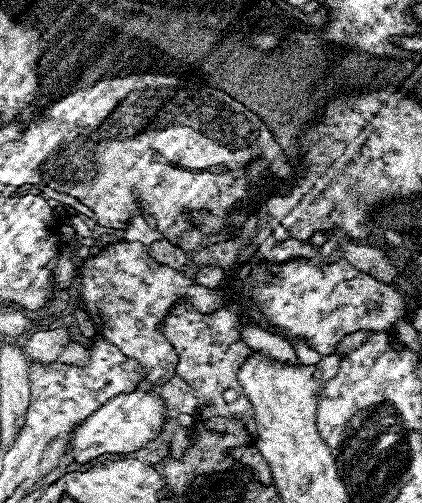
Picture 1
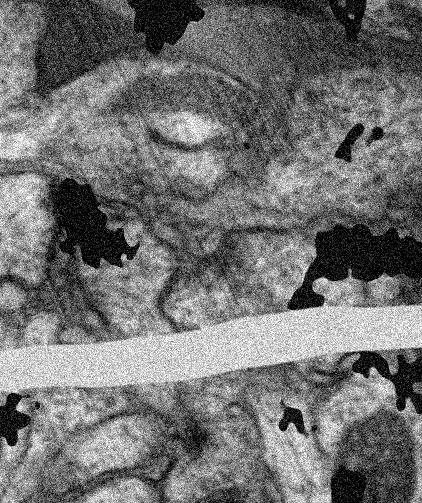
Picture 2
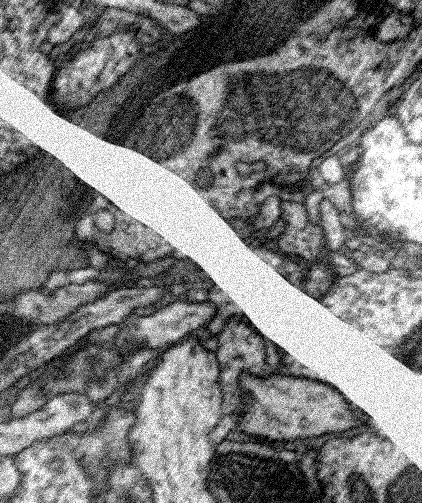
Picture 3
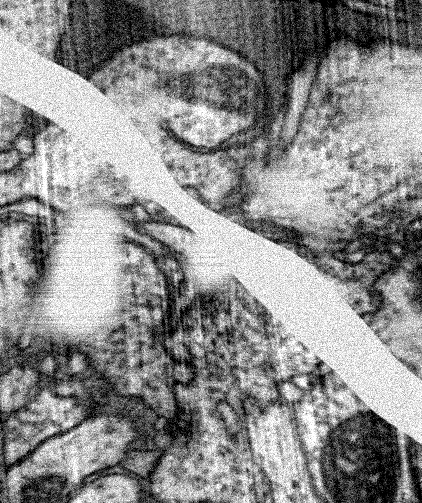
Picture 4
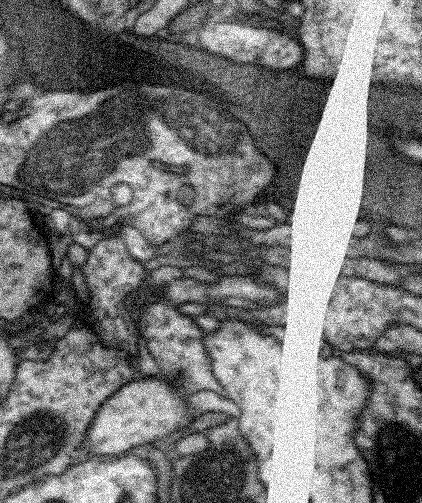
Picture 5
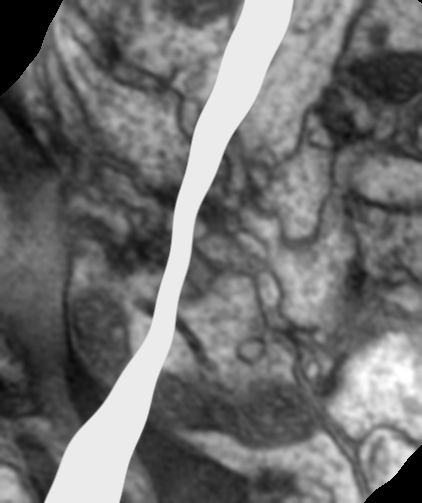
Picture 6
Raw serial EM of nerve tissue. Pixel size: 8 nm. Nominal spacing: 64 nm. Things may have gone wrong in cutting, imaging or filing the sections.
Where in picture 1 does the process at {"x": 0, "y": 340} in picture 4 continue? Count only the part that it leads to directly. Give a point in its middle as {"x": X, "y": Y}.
{"x": 14, "y": 264}

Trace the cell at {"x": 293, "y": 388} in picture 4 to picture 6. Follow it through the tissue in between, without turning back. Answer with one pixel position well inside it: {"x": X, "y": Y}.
{"x": 258, "y": 177}

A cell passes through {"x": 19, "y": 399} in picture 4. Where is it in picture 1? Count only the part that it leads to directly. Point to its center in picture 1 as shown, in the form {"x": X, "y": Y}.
{"x": 47, "y": 346}

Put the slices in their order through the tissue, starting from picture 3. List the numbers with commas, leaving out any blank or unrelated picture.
3, 5, 6, 1, 2, 4

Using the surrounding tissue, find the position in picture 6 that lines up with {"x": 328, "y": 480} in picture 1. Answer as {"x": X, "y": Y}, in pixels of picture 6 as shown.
{"x": 300, "y": 12}

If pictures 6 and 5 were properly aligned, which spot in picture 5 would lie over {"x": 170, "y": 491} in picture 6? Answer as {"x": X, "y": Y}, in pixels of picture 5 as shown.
{"x": 83, "y": 37}

